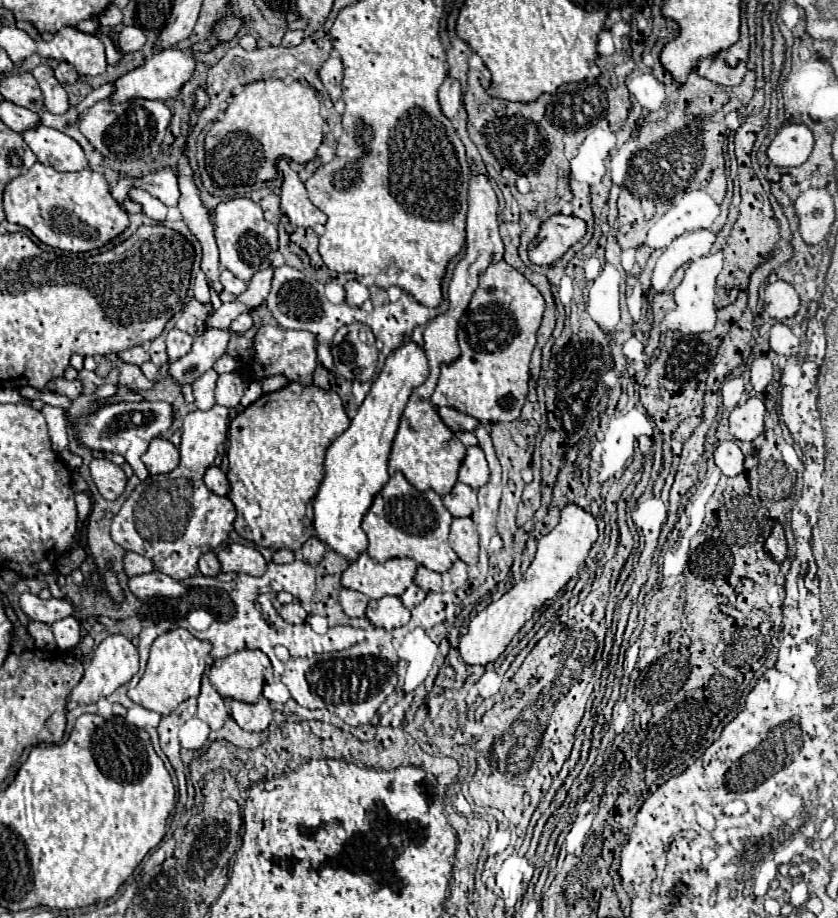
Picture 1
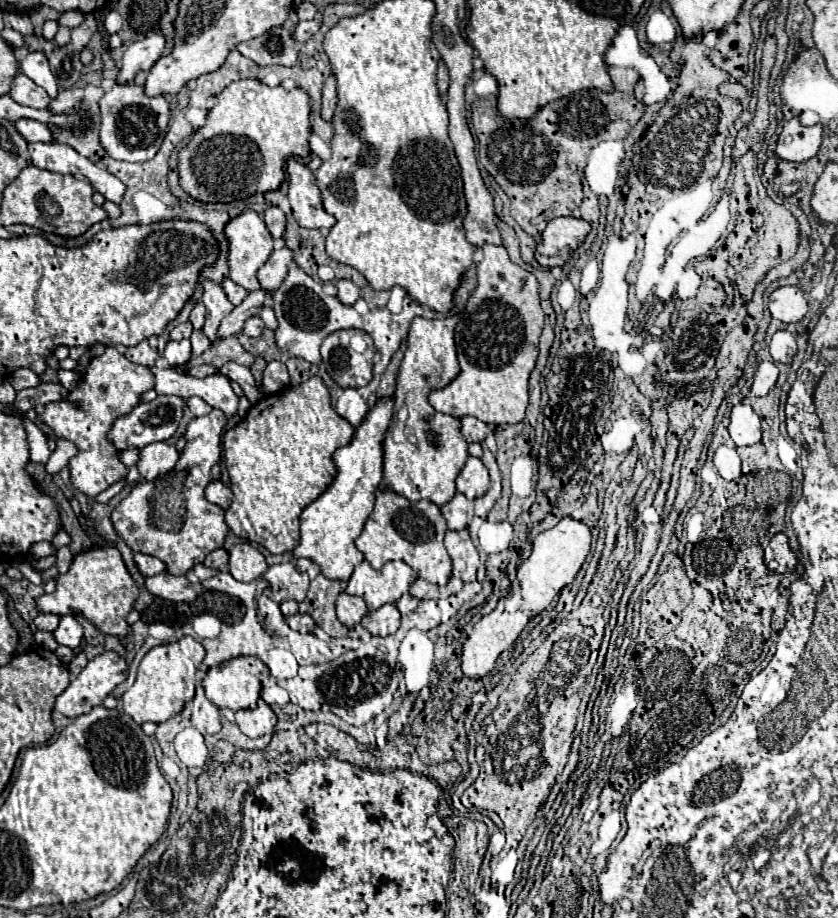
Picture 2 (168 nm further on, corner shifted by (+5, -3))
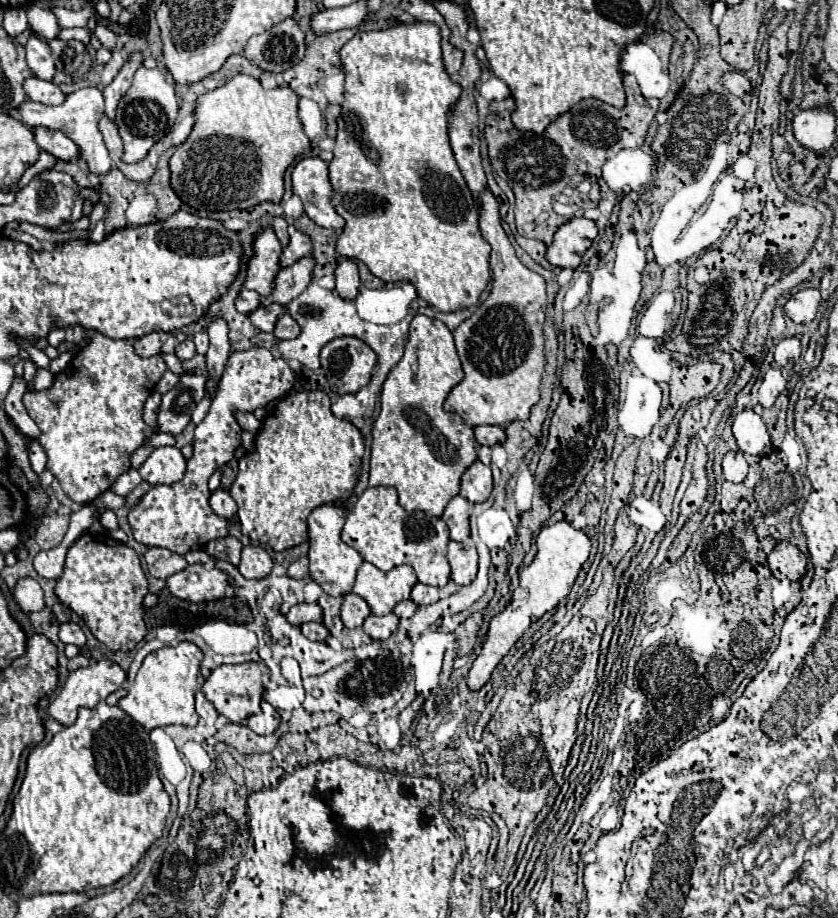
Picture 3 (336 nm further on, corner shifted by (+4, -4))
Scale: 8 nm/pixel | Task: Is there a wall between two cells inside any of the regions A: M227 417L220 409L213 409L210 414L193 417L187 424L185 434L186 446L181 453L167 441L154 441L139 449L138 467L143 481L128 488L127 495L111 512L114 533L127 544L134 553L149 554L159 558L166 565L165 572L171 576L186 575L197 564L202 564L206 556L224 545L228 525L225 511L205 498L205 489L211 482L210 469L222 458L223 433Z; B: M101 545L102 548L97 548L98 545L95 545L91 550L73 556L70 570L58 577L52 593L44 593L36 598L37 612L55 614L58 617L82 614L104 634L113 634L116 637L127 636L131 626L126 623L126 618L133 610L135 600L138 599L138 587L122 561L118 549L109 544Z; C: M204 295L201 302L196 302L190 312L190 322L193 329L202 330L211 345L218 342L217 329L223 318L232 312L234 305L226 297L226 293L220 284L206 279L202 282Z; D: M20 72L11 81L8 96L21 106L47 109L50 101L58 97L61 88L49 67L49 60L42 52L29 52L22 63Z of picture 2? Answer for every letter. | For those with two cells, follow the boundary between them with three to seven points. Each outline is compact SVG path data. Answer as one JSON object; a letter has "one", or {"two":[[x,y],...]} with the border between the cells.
{"A":{"two":[[179,453],[175,466],[169,471],[155,479],[144,480]]},"B":"one","C":{"two":[[202,301],[205,308],[205,318],[201,329]]},"D":{"two":[[20,72],[34,81],[51,99]]}}

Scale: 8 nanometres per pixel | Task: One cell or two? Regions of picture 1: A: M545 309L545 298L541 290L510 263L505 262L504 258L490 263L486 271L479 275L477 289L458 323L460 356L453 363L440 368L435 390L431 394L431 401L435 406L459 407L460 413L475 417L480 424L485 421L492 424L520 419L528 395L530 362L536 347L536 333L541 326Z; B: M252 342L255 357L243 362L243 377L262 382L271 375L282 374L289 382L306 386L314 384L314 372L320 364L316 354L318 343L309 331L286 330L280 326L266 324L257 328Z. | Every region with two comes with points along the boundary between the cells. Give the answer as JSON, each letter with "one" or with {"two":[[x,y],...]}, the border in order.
{"A":"one","B":"one"}

